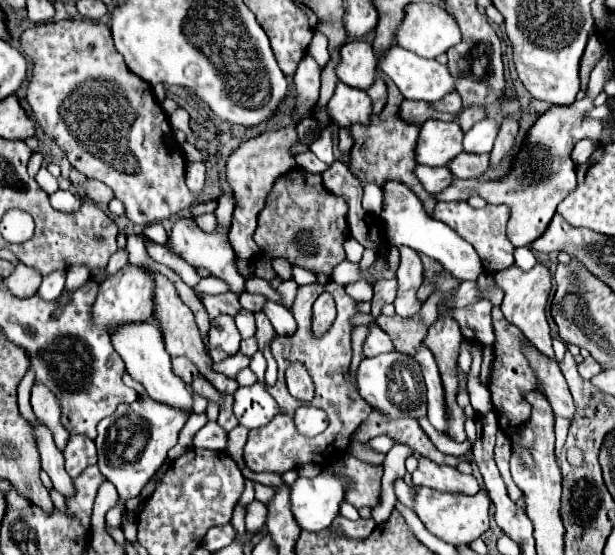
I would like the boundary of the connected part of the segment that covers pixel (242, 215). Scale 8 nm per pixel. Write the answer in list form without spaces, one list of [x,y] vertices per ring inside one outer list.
[[[284,126],[276,132],[264,132],[256,138],[250,138],[246,142],[242,142],[238,146],[238,150],[228,158],[226,162],[226,180],[230,184],[230,190],[234,194],[234,214],[232,214],[232,228],[230,228],[230,242],[234,246],[234,252],[240,258],[246,260],[258,260],[260,258],[260,250],[256,248],[256,242],[252,240],[252,234],[256,230],[256,220],[258,220],[258,212],[264,208],[268,190],[272,190],[272,182],[276,182],[276,178],[280,174],[286,174],[288,170],[292,170],[296,166],[294,156],[290,154],[290,148],[298,142],[296,138],[296,128]]]

